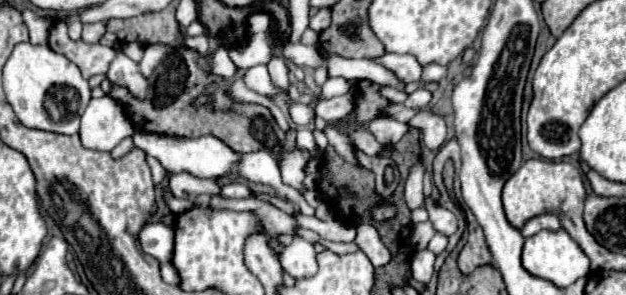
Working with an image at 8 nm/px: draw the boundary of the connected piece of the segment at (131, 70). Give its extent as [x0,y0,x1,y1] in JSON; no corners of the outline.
[107,45,147,99]

